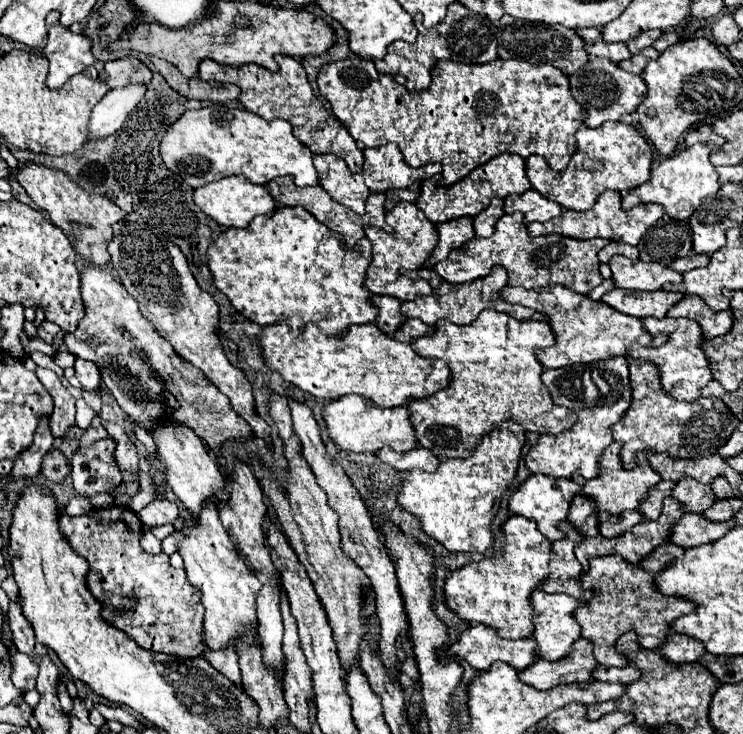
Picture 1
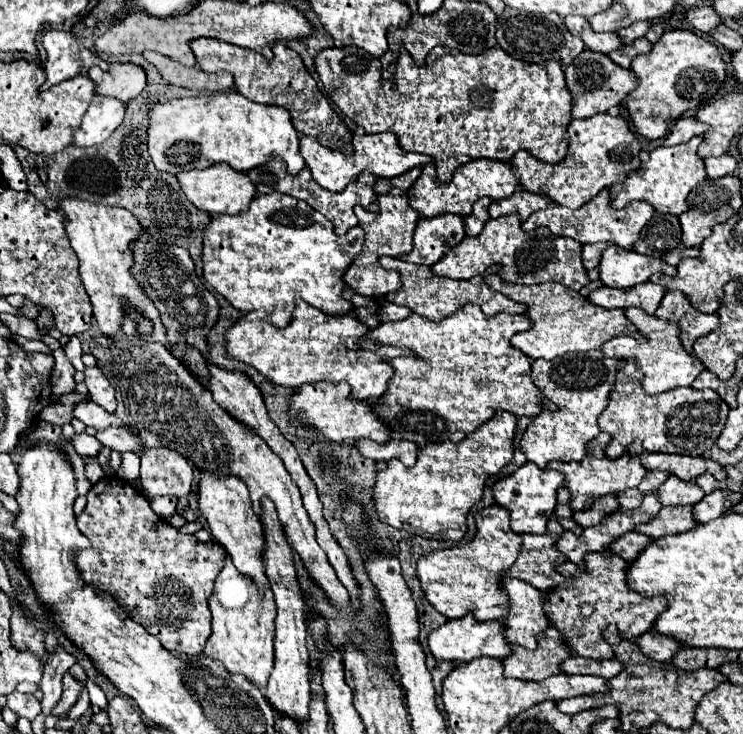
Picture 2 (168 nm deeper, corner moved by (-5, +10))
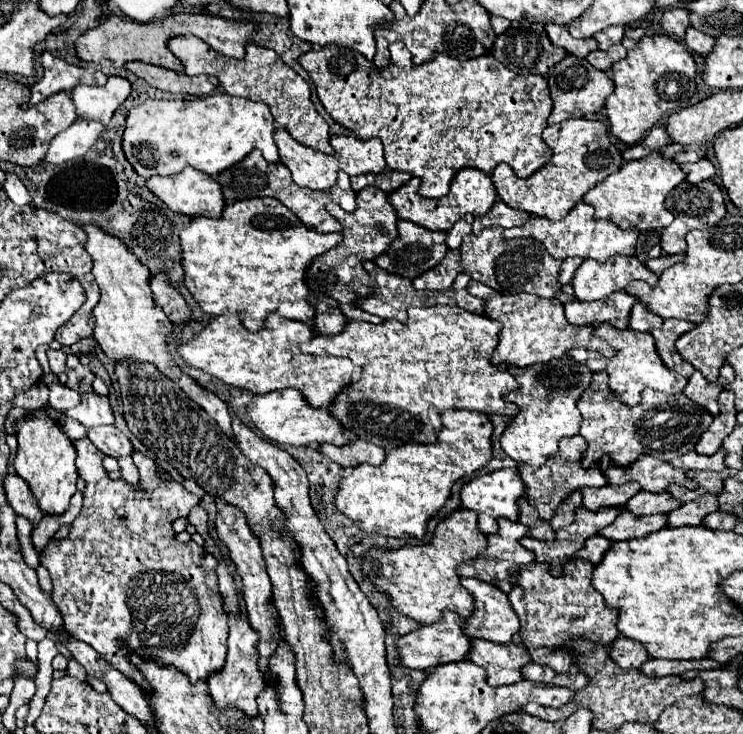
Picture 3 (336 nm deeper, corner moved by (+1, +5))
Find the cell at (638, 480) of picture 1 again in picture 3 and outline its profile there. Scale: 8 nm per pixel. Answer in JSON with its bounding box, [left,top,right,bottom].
[519,435,609,519]

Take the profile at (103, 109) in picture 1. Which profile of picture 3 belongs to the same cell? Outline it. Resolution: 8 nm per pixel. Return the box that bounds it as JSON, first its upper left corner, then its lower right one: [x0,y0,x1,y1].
[45,119,103,165]

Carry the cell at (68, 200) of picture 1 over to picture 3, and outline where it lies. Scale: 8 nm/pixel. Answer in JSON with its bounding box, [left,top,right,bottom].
[83,223,231,437]

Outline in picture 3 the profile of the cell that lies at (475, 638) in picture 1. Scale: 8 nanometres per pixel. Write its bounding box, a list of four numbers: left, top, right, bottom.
[397,611,471,671]

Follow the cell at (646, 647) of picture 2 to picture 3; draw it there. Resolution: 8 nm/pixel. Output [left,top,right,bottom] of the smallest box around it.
[609,637,649,669]

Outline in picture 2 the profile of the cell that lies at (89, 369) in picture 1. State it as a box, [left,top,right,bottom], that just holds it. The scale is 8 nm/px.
[85,368,117,412]

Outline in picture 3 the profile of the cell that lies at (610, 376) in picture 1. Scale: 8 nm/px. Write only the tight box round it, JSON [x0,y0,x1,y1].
[501,357,593,469]

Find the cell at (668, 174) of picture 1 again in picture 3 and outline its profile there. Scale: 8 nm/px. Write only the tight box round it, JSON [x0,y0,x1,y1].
[583,145,685,231]

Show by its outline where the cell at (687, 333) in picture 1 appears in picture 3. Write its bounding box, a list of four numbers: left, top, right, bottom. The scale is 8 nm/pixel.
[569,323,687,405]

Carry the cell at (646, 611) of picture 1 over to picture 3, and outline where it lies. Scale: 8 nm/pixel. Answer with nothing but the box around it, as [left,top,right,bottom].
[509,559,621,673]

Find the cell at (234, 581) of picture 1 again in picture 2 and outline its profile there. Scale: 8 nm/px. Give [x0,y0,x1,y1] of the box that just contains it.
[205,556,275,690]

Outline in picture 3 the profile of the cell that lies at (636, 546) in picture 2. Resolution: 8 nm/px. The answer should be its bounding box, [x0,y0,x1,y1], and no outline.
[577,535,613,563]

